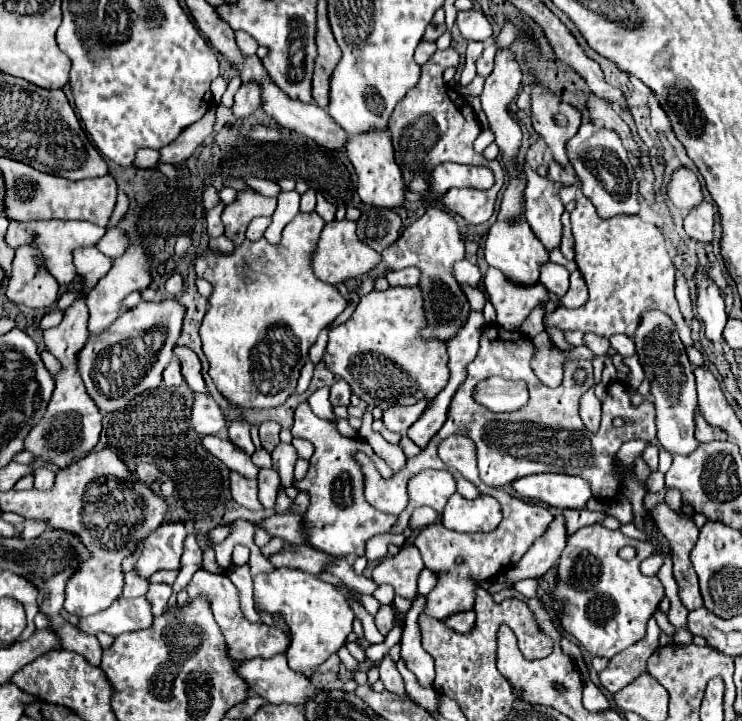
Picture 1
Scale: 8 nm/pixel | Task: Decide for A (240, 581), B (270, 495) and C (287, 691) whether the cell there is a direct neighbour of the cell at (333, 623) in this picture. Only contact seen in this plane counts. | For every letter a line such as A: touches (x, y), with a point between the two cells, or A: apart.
A: touches (253, 593)
B: apart
C: touches (293, 669)

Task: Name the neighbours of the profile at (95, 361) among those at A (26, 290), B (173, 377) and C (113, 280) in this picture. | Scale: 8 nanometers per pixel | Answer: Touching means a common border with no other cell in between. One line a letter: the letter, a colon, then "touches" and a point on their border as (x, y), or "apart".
A: apart
B: touches (165, 368)
C: touches (112, 321)

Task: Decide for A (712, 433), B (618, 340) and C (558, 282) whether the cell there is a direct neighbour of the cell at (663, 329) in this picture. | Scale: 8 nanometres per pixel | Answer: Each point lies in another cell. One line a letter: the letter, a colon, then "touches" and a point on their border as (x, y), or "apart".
A: touches (694, 425)
B: touches (634, 345)
C: apart

